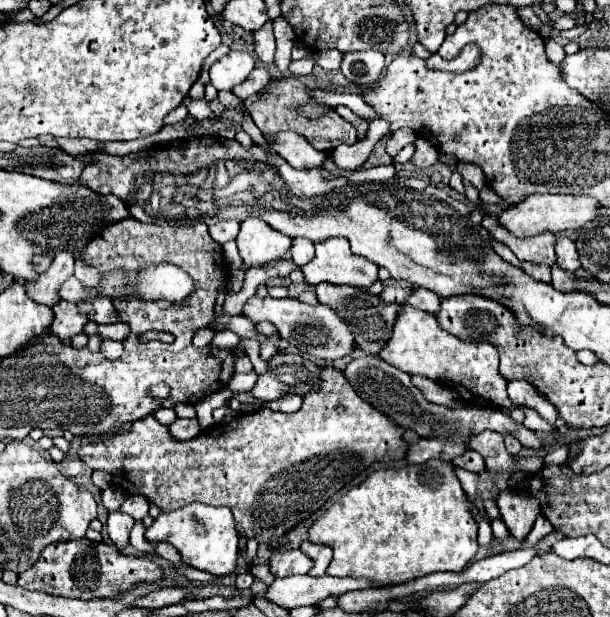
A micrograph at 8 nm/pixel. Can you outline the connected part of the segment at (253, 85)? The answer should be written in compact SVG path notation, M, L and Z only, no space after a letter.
M256 67L242 85L234 87L232 93L234 93L238 99L244 101L244 99L256 95L264 85L268 85L268 81L270 81L270 73L268 73L264 67Z

